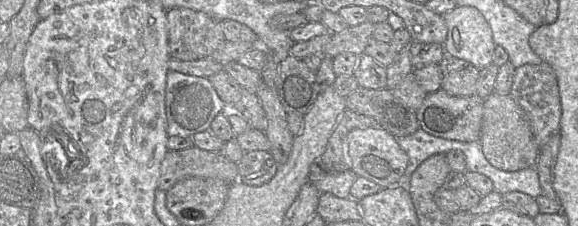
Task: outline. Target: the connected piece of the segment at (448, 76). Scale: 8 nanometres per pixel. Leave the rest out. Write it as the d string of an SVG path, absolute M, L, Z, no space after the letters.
M445 55L439 64L442 73L441 89L455 96L472 96L480 70L470 62Z

